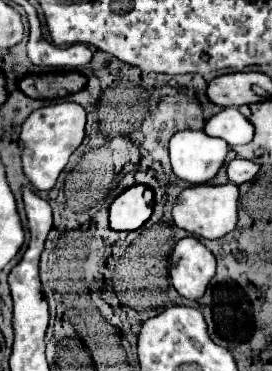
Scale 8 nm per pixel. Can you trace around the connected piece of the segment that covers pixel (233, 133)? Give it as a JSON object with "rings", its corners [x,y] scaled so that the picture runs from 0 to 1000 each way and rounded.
{"rings":[[[824,291],[816,302],[787,307],[757,329],[750,356],[831,377],[846,394],[912,388],[934,372],[934,340],[875,302],[875,291]]]}

